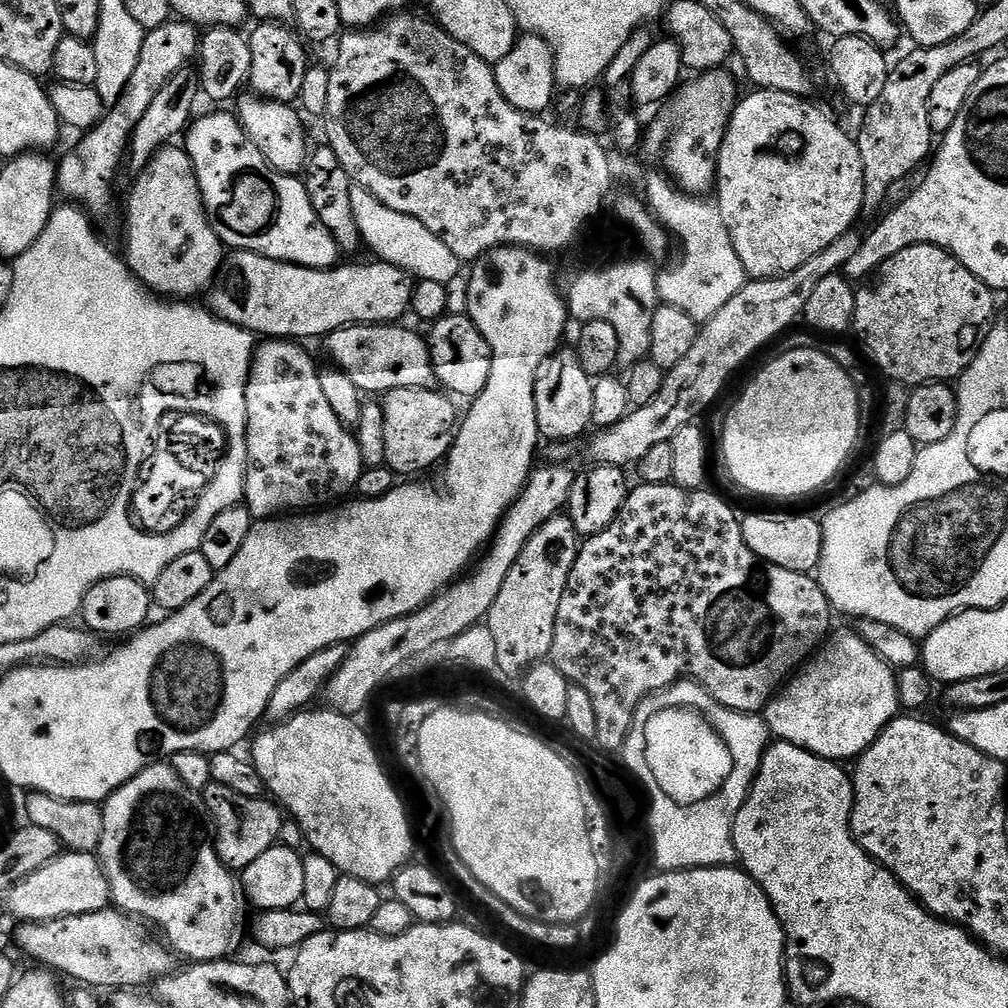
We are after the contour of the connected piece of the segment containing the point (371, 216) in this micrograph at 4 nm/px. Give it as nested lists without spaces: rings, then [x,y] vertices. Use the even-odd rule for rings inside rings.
[[[353,187],[350,190],[350,203],[354,206],[354,218],[358,221],[358,230],[360,239],[366,248],[373,252],[377,261],[398,266],[403,272],[415,278],[417,281],[425,280],[426,282],[442,282],[446,285],[453,283],[452,279],[459,274],[462,268],[462,261],[456,257],[418,218],[410,218],[410,214],[398,214],[398,210],[390,210],[370,190],[365,188]]]

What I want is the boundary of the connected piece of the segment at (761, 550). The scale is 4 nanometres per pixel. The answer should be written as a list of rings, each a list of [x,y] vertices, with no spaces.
[[[752,512],[741,519],[746,546],[765,564],[782,566],[782,570],[815,573],[820,566],[824,529],[819,519],[812,516],[795,516],[792,512]]]

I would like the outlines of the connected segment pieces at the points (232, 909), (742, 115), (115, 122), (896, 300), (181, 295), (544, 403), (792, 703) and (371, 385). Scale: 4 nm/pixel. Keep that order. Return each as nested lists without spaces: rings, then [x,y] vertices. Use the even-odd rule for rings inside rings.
[[[157,762],[148,768],[143,768],[134,778],[130,778],[130,782],[123,784],[120,789],[112,793],[107,800],[103,801],[102,807],[104,809],[104,821],[102,822],[102,842],[98,849],[98,859],[108,879],[108,894],[111,903],[119,911],[124,912],[130,917],[141,922],[147,922],[149,925],[157,924],[161,932],[159,932],[159,935],[163,937],[168,947],[176,953],[177,957],[184,959],[185,956],[188,962],[226,960],[233,954],[236,954],[236,951],[240,948],[240,943],[244,940],[244,934],[246,938],[246,925],[250,920],[250,915],[248,916],[250,903],[244,893],[237,873],[233,869],[226,867],[218,858],[214,843],[214,832],[210,827],[208,807],[204,804],[203,795],[190,790],[190,786],[186,786],[186,782],[182,782],[180,775],[172,769],[171,763]]]
[[[752,90],[748,97],[737,103],[724,141],[720,147],[720,154],[716,157],[716,183],[714,185],[714,203],[722,214],[722,222],[726,222],[726,230],[730,234],[730,242],[734,242],[734,250],[738,250],[738,258],[742,258],[745,273],[752,280],[769,280],[775,276],[785,276],[802,262],[810,262],[814,254],[826,250],[834,238],[842,238],[842,234],[853,231],[855,222],[864,212],[864,179],[862,178],[862,154],[858,154],[858,146],[851,135],[847,136],[826,113],[812,105],[811,99],[794,94],[782,94],[778,90]]]
[[[179,18],[167,20],[158,26],[158,30],[144,33],[142,54],[138,54],[138,66],[134,66],[134,74],[130,82],[126,82],[126,90],[122,90],[118,102],[105,111],[96,127],[81,135],[84,137],[77,142],[76,149],[66,153],[64,161],[59,161],[56,186],[65,201],[83,208],[93,217],[104,216],[111,210],[112,183],[120,172],[120,164],[122,168],[125,163],[128,141],[138,122],[142,122],[146,110],[150,110],[154,98],[158,98],[162,86],[166,86],[178,70],[189,67],[197,59],[200,37],[197,25]]]
[[[929,244],[910,246],[902,250],[902,254],[894,254],[894,258],[872,273],[867,283],[857,291],[854,332],[860,335],[873,362],[889,376],[889,381],[905,386],[956,382],[972,365],[994,326],[997,319],[995,298],[993,289],[970,274],[970,270],[966,270],[966,266],[946,250]]]
[[[176,147],[161,148],[141,172],[135,173],[136,181],[128,196],[128,237],[124,240],[122,252],[129,270],[149,292],[176,302],[188,302],[196,298],[192,296],[203,297],[216,283],[226,259],[226,245],[208,221],[191,158],[183,147]]]
[[[561,350],[553,356],[547,356],[538,370],[534,402],[536,403],[536,417],[541,437],[548,442],[573,442],[583,434],[587,428],[593,427],[594,414],[593,377],[582,370],[580,359],[575,351]]]
[[[855,631],[833,635],[773,696],[762,713],[769,733],[827,760],[855,761],[901,711],[896,672]]]
[[[354,324],[351,328],[340,328],[337,332],[332,332],[326,338],[326,344],[328,344],[328,352],[332,355],[331,363],[335,365],[335,367],[340,368],[345,372],[345,374],[350,378],[350,382],[354,382],[354,386],[358,386],[360,388],[361,393],[369,394],[368,392],[380,392],[379,394],[386,394],[390,390],[398,390],[399,388],[436,388],[436,375],[434,374],[434,366],[432,365],[432,359],[430,358],[430,350],[428,349],[427,339],[423,335],[419,336],[416,332],[411,332],[408,328],[400,328],[404,326],[397,326],[396,324]]]

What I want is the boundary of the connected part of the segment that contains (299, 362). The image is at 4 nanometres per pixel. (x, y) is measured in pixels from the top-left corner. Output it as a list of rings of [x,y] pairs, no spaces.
[[[268,338],[257,347],[252,357],[252,369],[248,375],[248,385],[246,386],[248,473],[244,479],[243,503],[246,505],[248,513],[252,515],[253,521],[280,518],[285,514],[304,514],[309,510],[320,510],[325,506],[335,505],[337,502],[343,501],[355,489],[358,478],[364,473],[365,467],[362,462],[362,450],[358,446],[353,429],[346,428],[344,423],[338,418],[338,414],[334,414],[334,409],[331,408],[330,401],[327,400],[322,390],[322,382],[320,381],[321,369],[319,367],[316,368],[311,354],[304,348],[307,347],[295,340]]]

